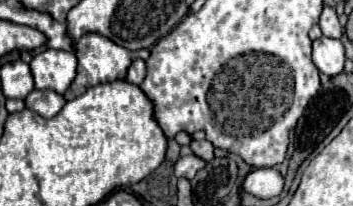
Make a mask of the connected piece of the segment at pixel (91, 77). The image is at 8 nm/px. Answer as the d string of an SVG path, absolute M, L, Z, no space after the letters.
M97 33L81 37L75 55L79 61L77 77L71 83L69 91L63 95L67 101L75 99L79 93L93 85L125 79L127 69L135 59L133 51L119 47Z

